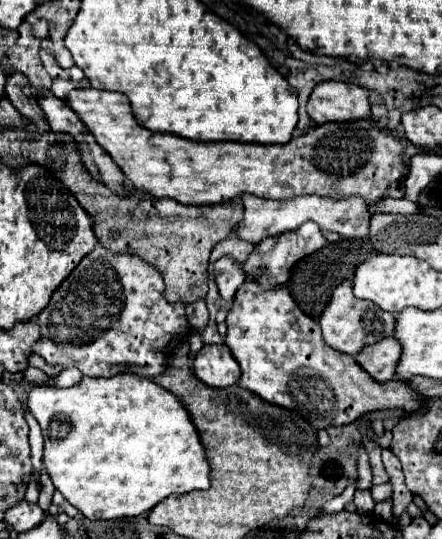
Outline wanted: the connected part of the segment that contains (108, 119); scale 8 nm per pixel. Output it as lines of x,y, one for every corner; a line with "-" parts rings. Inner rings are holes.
89,87
71,91
65,101
135,189
157,199
169,197
183,205
225,203
241,193
267,199
291,199
299,195
343,199
359,195
367,203
373,203
385,197
391,183
401,181
409,173
409,165
403,161
405,145
373,117
351,123
315,125
285,145
203,143
171,133
147,131
135,119
131,103
123,93

